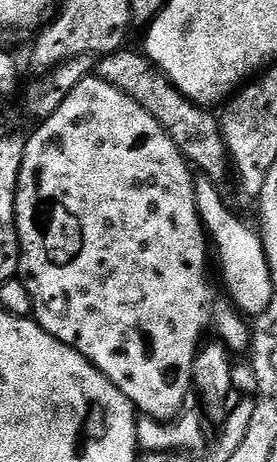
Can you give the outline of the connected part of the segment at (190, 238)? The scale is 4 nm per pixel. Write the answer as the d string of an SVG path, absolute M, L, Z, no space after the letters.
M98 75L82 79L53 113L39 122L36 134L24 142L24 158L16 188L16 230L20 240L19 280L32 296L32 317L54 339L79 351L99 373L106 375L130 399L143 416L161 423L171 422L185 412L188 396L193 396L192 372L196 354L205 340L204 332L213 325L220 332L219 340L233 354L247 350L252 343L252 334L247 320L227 300L216 301L216 289L208 282L208 251L210 238L200 221L195 205L194 169L150 112L143 109L130 95L115 85L104 82Z

